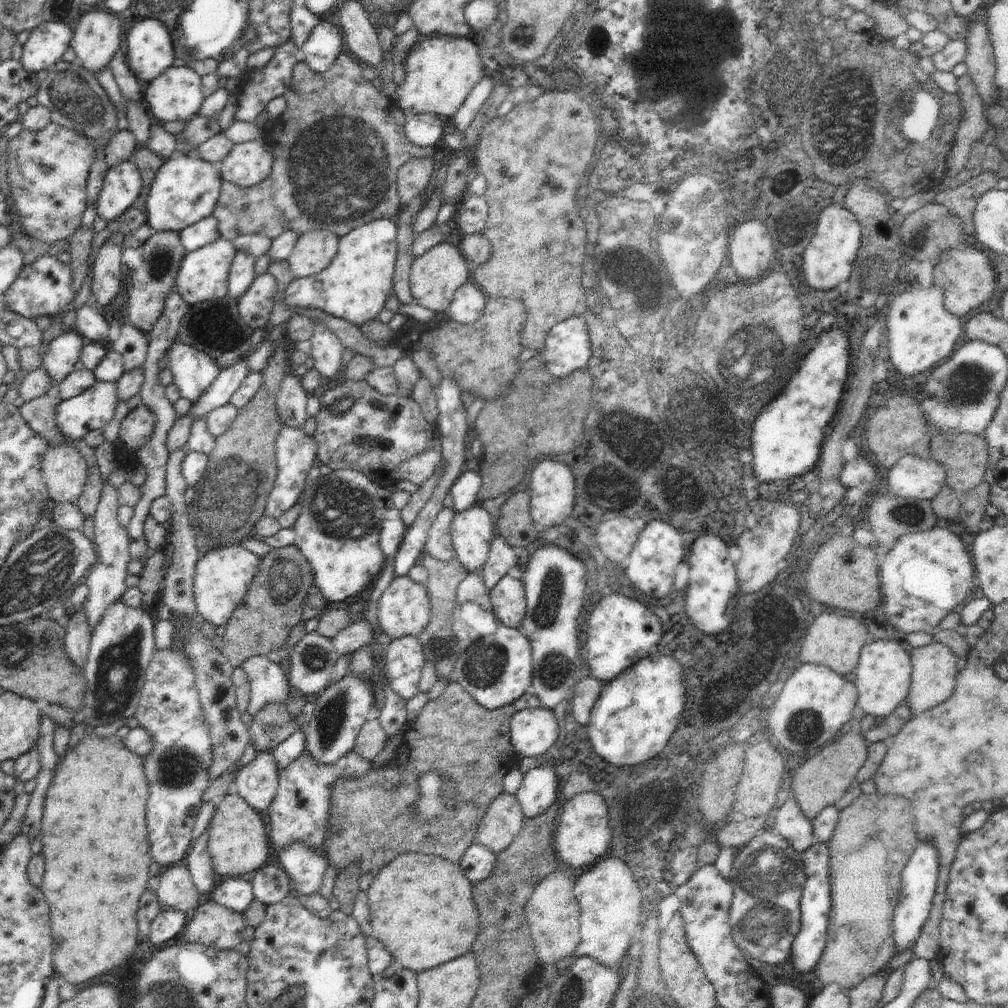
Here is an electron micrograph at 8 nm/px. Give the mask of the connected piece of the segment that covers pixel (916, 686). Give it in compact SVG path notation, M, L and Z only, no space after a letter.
M930 642L922 647L910 650L912 660L912 676L909 694L905 699L906 704L912 710L912 717L932 710L934 706L942 704L944 700L948 700L954 691L955 679L958 674L956 655L949 646L939 644L938 642Z

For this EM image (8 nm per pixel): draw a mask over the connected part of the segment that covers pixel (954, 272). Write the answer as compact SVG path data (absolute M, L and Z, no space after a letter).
M973 244L947 249L933 270L933 285L944 288L943 304L953 316L964 318L972 309L992 299L996 290L994 256L985 250L976 250Z

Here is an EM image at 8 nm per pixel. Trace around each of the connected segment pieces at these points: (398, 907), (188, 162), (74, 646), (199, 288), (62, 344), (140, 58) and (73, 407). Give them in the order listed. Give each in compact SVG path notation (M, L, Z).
M400 854L381 868L366 892L371 937L380 940L393 961L399 960L404 968L416 974L455 960L471 951L472 944L479 937L480 918L472 892L473 885L466 879L459 864L436 855Z
M175 155L158 170L147 198L147 225L156 230L180 233L192 224L213 215L220 198L223 177L212 162L189 155Z
M78 608L65 627L65 650L72 664L84 670L91 644L91 628L84 608Z
M220 236L214 242L188 253L180 264L175 281L175 292L189 305L194 306L208 300L222 299L227 296L229 273L236 257L237 243Z
M74 330L60 334L51 341L41 367L52 380L53 392L57 392L60 384L74 371L83 347L82 336Z
M160 20L138 22L126 40L128 66L140 82L152 82L177 60L171 34Z
M97 381L75 398L56 405L55 426L60 436L76 441L94 430L104 430L114 418L118 384L113 381Z

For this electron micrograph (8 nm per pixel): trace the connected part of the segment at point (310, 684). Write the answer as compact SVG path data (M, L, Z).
M316 631L307 633L291 653L289 684L305 696L326 691L333 682L338 659L330 639Z

